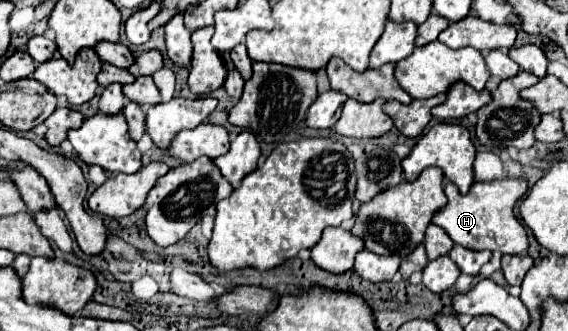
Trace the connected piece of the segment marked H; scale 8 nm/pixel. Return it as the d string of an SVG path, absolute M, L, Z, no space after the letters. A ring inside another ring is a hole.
M503 178L495 182L475 182L471 190L461 196L459 190L447 182L445 196L447 206L433 216L433 224L443 228L449 238L459 246L493 246L493 248L473 248L473 250L499 250L501 254L527 254L527 232L513 214L513 206L527 192L525 178ZM505 204L505 208L501 208ZM475 242L475 244L461 244Z

